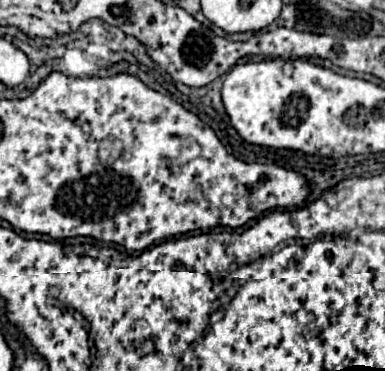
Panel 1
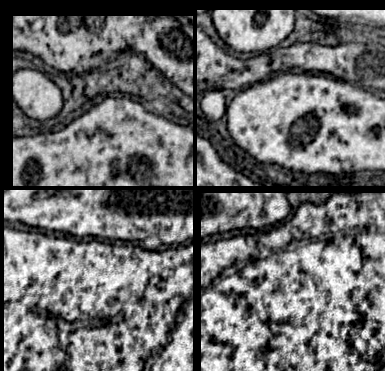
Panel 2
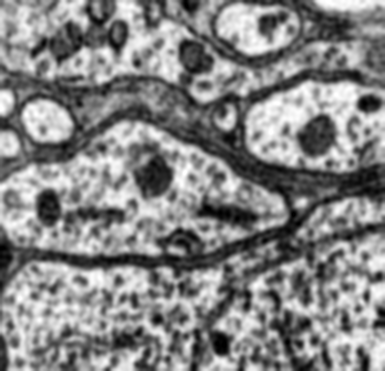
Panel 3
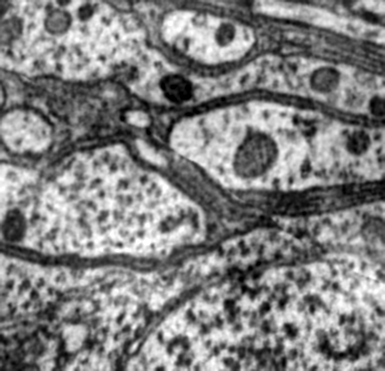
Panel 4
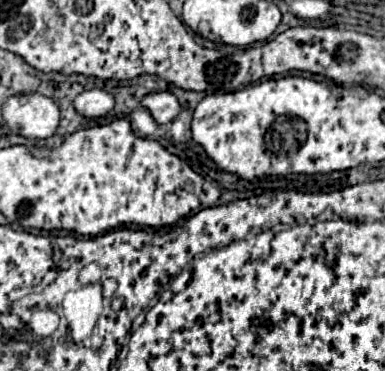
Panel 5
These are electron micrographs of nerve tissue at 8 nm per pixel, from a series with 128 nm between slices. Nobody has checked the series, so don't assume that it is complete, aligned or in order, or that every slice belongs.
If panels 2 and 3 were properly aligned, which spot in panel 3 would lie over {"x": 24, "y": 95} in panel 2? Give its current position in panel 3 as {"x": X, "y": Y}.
{"x": 33, "y": 114}

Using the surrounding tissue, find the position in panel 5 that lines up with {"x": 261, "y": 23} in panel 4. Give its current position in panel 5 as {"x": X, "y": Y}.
{"x": 286, "y": 0}

